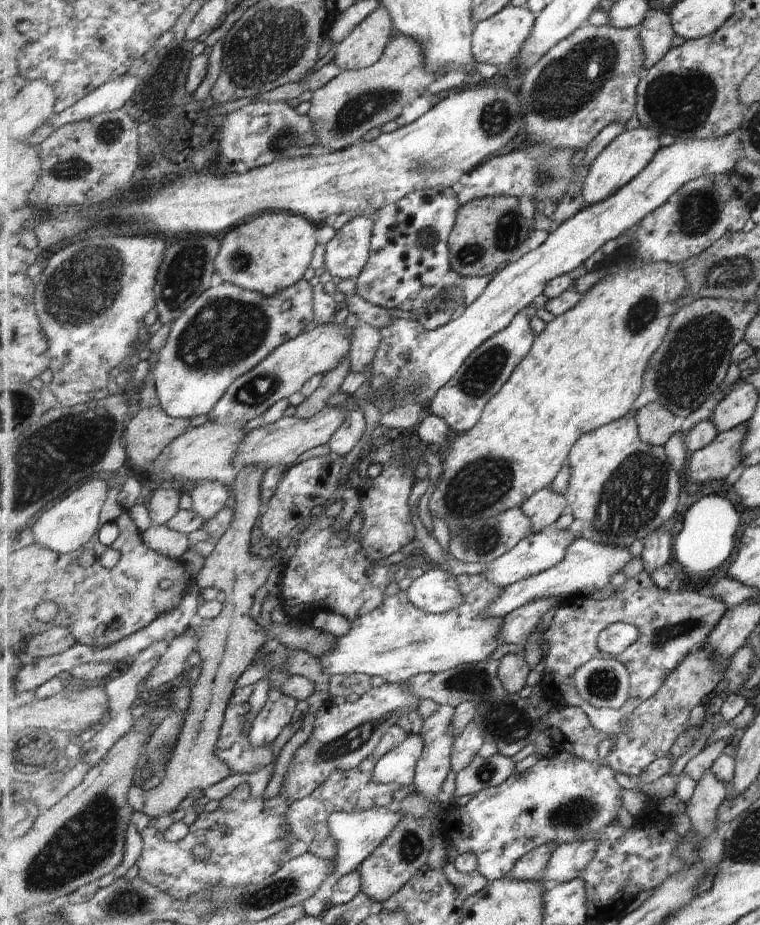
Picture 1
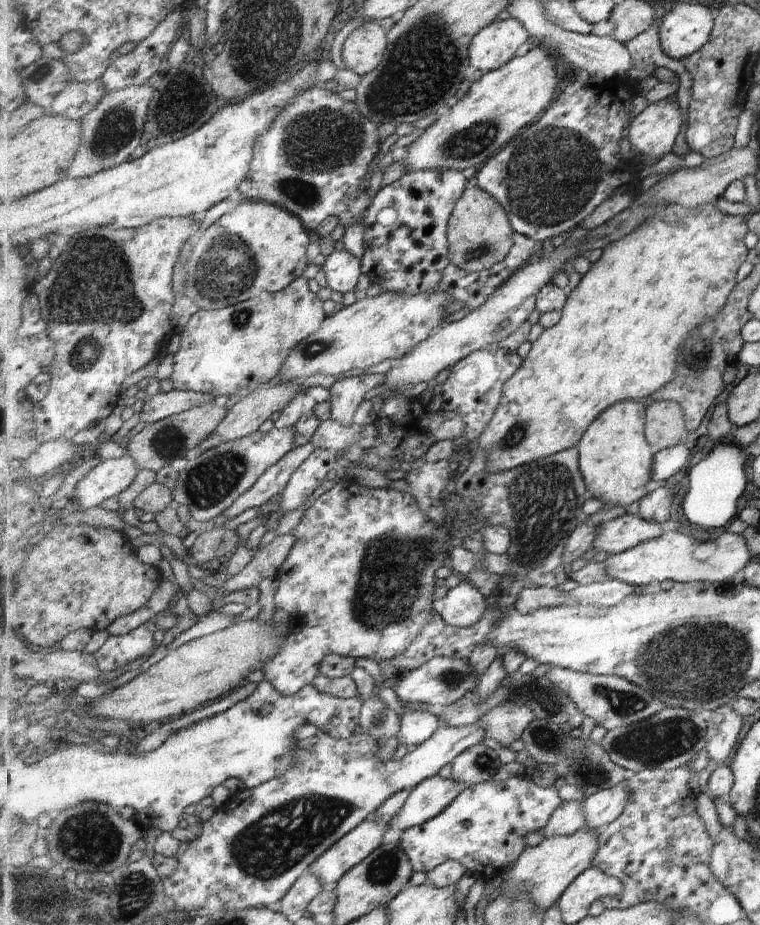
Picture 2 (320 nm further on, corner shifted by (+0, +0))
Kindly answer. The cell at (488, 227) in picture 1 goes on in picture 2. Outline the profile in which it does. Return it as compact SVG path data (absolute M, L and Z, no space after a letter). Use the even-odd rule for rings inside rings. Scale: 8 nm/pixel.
M469 188L457 202L448 225L450 263L471 272L489 270L509 256L513 233L511 215L504 207L488 191Z

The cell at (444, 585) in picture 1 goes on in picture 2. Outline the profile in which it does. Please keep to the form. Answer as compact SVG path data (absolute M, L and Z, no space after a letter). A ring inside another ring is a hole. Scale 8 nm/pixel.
M465 580L448 590L439 605L440 616L452 626L469 627L477 624L487 608L486 598Z

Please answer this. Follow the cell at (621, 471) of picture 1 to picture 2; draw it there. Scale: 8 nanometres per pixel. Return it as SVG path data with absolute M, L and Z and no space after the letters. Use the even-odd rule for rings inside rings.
M625 401L611 406L585 432L577 450L580 451L580 470L588 492L603 504L631 506L649 496L647 482L653 481L653 466L659 451L645 436L648 402Z

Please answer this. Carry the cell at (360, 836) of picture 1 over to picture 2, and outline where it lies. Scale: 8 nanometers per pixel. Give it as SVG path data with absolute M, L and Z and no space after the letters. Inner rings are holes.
M433 776L412 790L399 812L389 819L389 829L405 831L442 814L468 788L457 780Z

